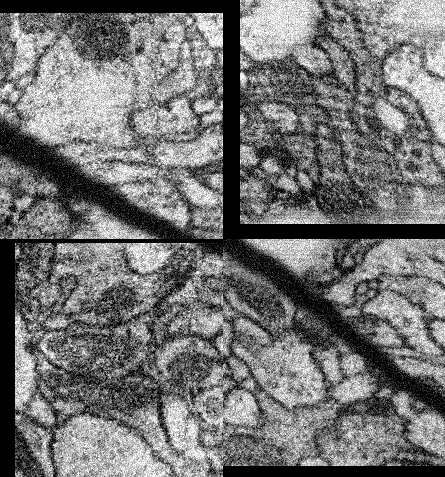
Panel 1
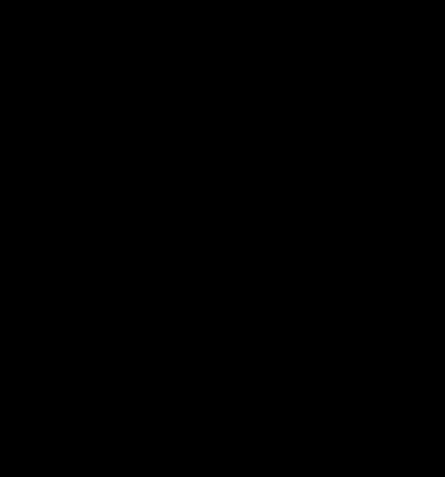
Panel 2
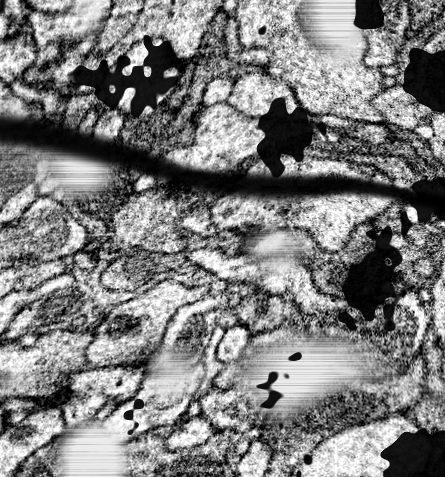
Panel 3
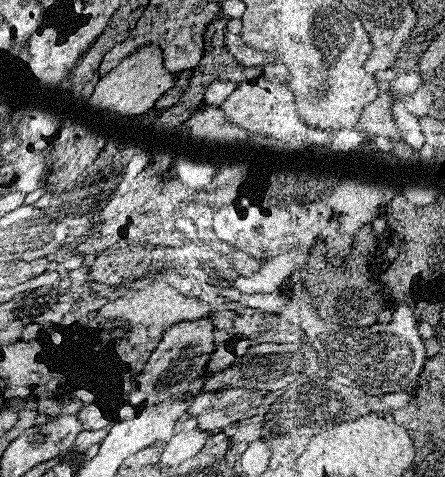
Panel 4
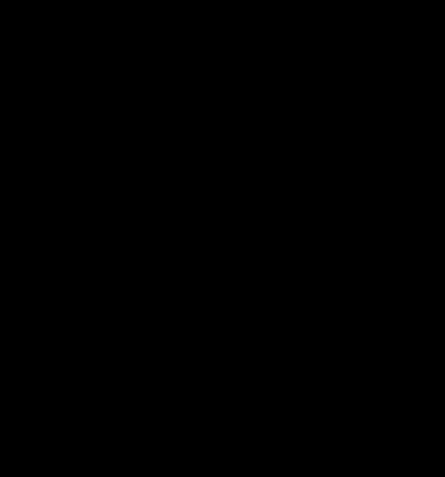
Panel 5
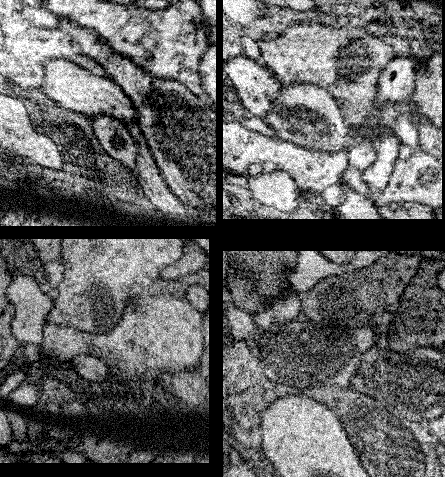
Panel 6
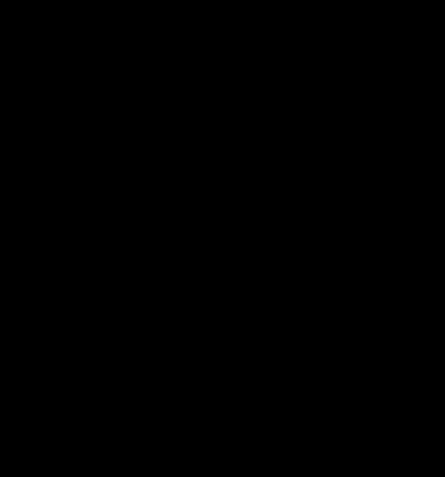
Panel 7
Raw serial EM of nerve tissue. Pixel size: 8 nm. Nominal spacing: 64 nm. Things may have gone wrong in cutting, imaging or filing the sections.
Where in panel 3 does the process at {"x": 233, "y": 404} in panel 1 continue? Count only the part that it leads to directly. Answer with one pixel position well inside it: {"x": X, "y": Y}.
{"x": 197, "y": 431}

